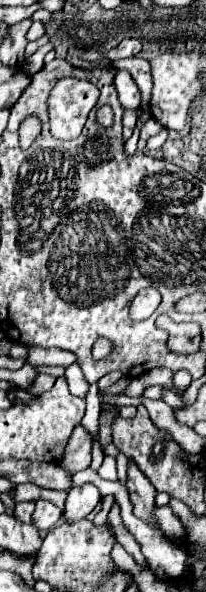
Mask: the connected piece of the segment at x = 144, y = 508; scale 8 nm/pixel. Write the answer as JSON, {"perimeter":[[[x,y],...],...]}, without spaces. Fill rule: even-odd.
{"perimeter":[[[129,461],[129,469],[127,469],[127,489],[129,489],[133,513],[139,519],[155,525],[155,521],[151,519],[151,513],[155,509],[157,491],[153,489],[151,481],[145,477],[145,473],[141,473],[141,469],[133,461]]]}

